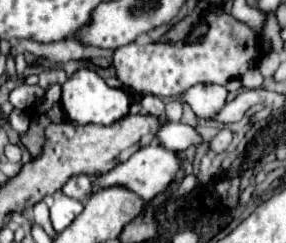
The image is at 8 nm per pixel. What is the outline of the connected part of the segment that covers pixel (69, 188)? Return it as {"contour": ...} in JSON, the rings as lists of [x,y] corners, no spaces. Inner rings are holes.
{"contour":[[[77,174],[77,178],[69,178],[69,182],[65,182],[61,192],[69,198],[83,200],[87,194],[91,194],[91,178],[87,174]]]}

